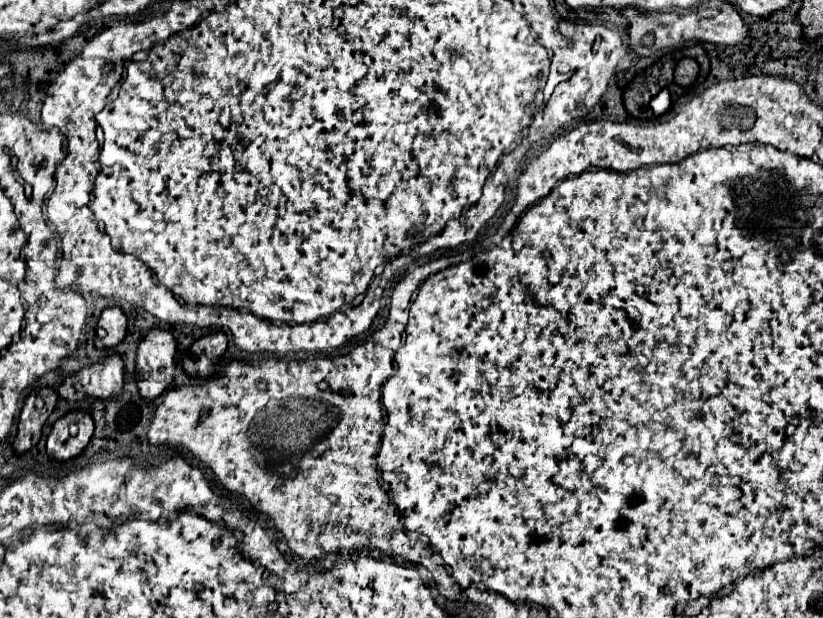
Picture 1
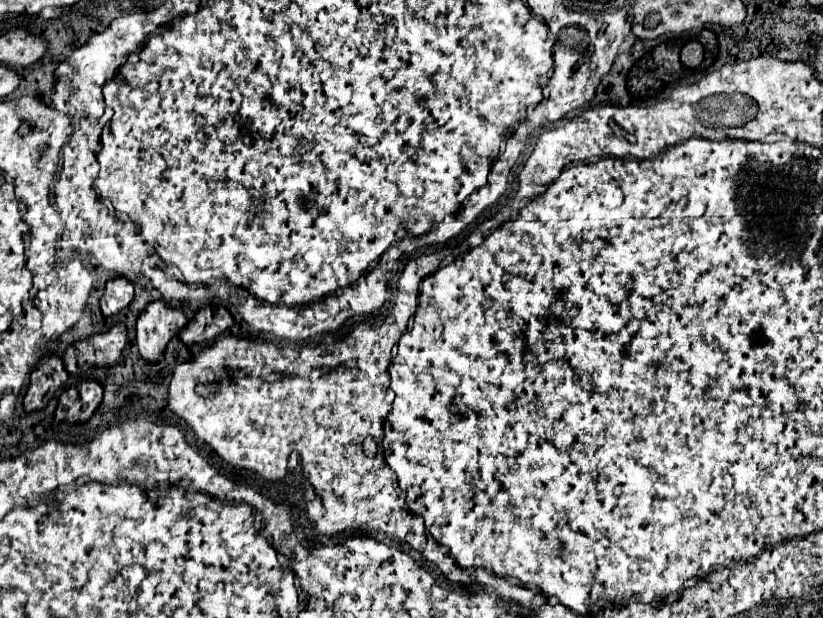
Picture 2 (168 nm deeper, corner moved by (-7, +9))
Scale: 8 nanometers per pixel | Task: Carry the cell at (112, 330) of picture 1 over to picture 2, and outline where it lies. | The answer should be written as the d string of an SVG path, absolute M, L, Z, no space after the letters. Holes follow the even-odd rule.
M114 278L106 284L106 290L100 298L100 310L106 318L122 312L134 298L134 288L126 278Z

